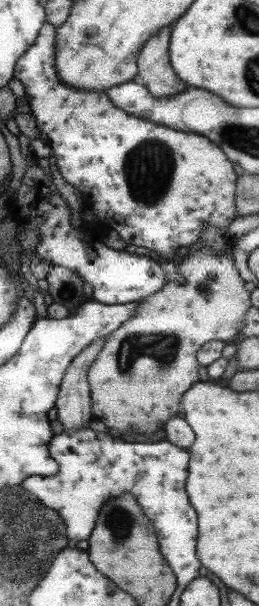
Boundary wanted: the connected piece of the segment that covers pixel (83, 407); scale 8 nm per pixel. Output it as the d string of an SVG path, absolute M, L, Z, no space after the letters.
M106 336L98 338L88 349L82 350L65 373L61 396L58 397L57 420L64 430L86 430L94 419L92 387L89 385L89 370L95 364Z

